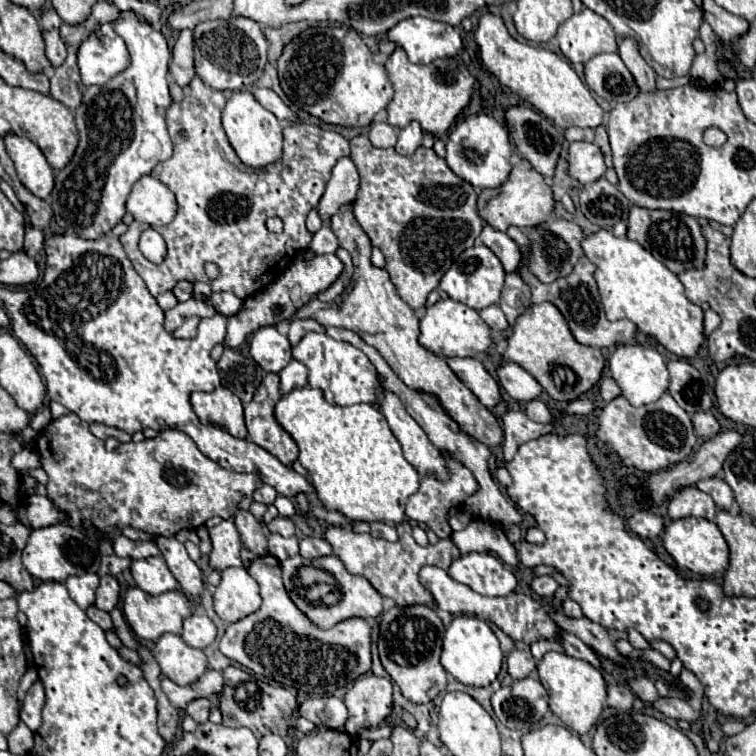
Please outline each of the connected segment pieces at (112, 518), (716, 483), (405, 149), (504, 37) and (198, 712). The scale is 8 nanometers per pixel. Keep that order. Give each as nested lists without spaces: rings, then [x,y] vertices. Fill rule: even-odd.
[[[66,414],[58,420],[52,420],[38,436],[36,452],[42,456],[42,468],[50,476],[50,482],[46,484],[48,498],[62,510],[68,512],[68,524],[78,530],[100,530],[110,532],[114,526],[124,528],[132,526],[148,534],[158,536],[174,536],[178,530],[198,530],[206,524],[208,518],[220,516],[220,518],[232,518],[238,510],[238,504],[244,496],[252,496],[256,488],[262,486],[262,480],[258,474],[240,474],[222,468],[218,462],[204,456],[194,440],[186,436],[180,430],[162,430],[154,440],[142,440],[142,442],[128,442],[122,444],[116,450],[106,450],[104,440],[96,438],[88,422],[80,420],[74,414]],[[114,484],[122,486],[114,494],[104,496],[102,488]]]
[[[708,478],[708,480],[700,480],[696,486],[698,486],[702,492],[710,494],[712,500],[716,502],[716,506],[718,506],[720,510],[730,510],[730,508],[732,508],[734,494],[730,492],[730,486],[728,486],[724,480],[720,480],[720,478]]]
[[[410,122],[406,128],[398,130],[398,144],[396,144],[396,152],[402,156],[412,156],[414,150],[422,144],[422,126],[418,122]]]
[[[484,14],[480,18],[478,30],[474,40],[480,48],[480,58],[484,68],[498,78],[498,82],[518,94],[522,100],[532,104],[538,112],[550,118],[560,128],[570,126],[590,126],[596,128],[604,122],[604,110],[592,98],[588,86],[578,78],[578,74],[570,68],[566,60],[546,48],[532,48],[530,44],[516,42],[506,26],[504,20],[496,14]]]
[[[198,698],[186,706],[186,714],[192,716],[196,722],[206,722],[208,720],[208,708],[210,708],[208,698]]]

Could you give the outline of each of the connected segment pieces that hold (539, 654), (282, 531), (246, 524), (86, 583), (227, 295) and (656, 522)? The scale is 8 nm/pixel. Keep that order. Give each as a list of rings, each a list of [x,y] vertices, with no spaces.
[[[540,640],[531,644],[530,651],[536,663],[539,663],[544,657],[545,653],[549,651],[565,653],[560,644],[556,642],[550,642],[548,640]]]
[[[278,516],[274,518],[270,524],[268,524],[268,530],[272,534],[280,534],[280,536],[294,536],[296,534],[296,526],[290,518],[284,518],[284,516]]]
[[[238,510],[234,516],[234,524],[238,528],[240,540],[244,542],[244,546],[254,552],[256,556],[266,556],[268,554],[268,542],[266,542],[266,534],[260,526],[260,522],[252,516],[250,510]]]
[[[82,574],[82,576],[70,576],[66,582],[66,588],[72,596],[72,600],[86,610],[94,604],[94,592],[98,588],[98,574]]]
[[[192,292],[192,296],[194,296],[196,300],[202,300],[202,302],[214,306],[214,310],[220,312],[220,314],[224,314],[224,316],[234,316],[234,314],[238,314],[238,312],[242,310],[242,306],[244,306],[244,302],[242,302],[238,296],[234,296],[232,292],[212,292],[210,296]]]
[[[650,510],[636,512],[630,518],[630,530],[634,534],[638,534],[640,538],[656,538],[660,534],[660,530],[664,530],[664,524],[666,524],[664,516],[654,514]]]

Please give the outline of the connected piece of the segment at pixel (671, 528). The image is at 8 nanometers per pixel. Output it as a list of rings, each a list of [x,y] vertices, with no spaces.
[[[704,518],[672,520],[664,530],[664,548],[680,568],[688,568],[702,576],[718,576],[728,568],[728,544],[718,526]]]

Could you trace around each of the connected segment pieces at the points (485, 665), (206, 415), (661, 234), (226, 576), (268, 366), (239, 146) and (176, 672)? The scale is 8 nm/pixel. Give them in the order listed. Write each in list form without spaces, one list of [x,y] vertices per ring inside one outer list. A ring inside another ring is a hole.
[[[454,616],[452,624],[446,630],[442,646],[442,666],[458,682],[466,686],[488,686],[496,680],[502,668],[502,650],[492,628],[474,616]]]
[[[220,386],[212,392],[194,392],[190,402],[202,424],[220,426],[236,438],[246,438],[242,402],[230,390]]]
[[[632,206],[630,218],[628,218],[628,238],[640,242],[656,260],[660,260],[674,274],[680,274],[688,268],[704,266],[706,240],[702,236],[702,230],[700,230],[700,224],[696,222],[696,218],[692,218],[688,214]]]
[[[224,568],[222,580],[214,592],[216,614],[232,624],[260,608],[258,582],[246,572],[246,568]]]
[[[262,326],[250,338],[250,354],[266,372],[280,372],[292,360],[292,346],[274,326]]]
[[[236,90],[230,94],[230,100],[226,102],[226,108],[222,110],[222,122],[226,136],[236,150],[238,158],[250,166],[250,168],[262,168],[268,166],[282,156],[282,126],[278,118],[268,112],[252,92],[248,90]]]
[[[164,634],[156,642],[152,654],[162,668],[162,674],[180,686],[192,684],[208,668],[206,654],[190,648],[178,634]]]

